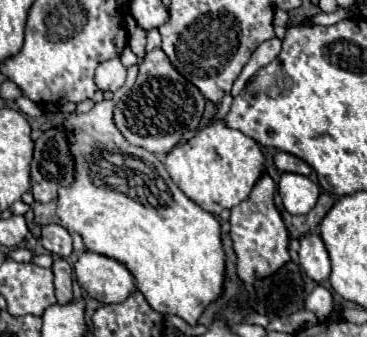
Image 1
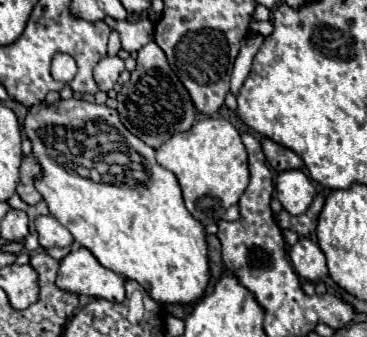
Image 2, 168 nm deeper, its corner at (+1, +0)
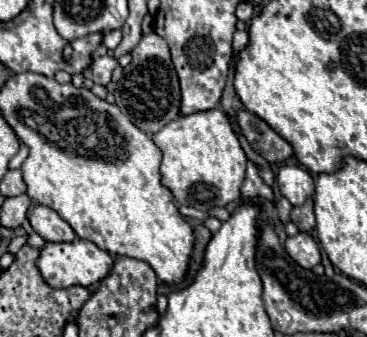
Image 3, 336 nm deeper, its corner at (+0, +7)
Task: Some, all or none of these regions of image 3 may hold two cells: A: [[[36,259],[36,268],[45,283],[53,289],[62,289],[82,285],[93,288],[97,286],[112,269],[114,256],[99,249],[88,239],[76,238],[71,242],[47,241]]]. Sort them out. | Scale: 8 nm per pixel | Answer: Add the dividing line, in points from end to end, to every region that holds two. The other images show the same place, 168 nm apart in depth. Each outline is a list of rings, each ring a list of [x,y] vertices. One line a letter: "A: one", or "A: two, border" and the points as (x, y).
A: one

